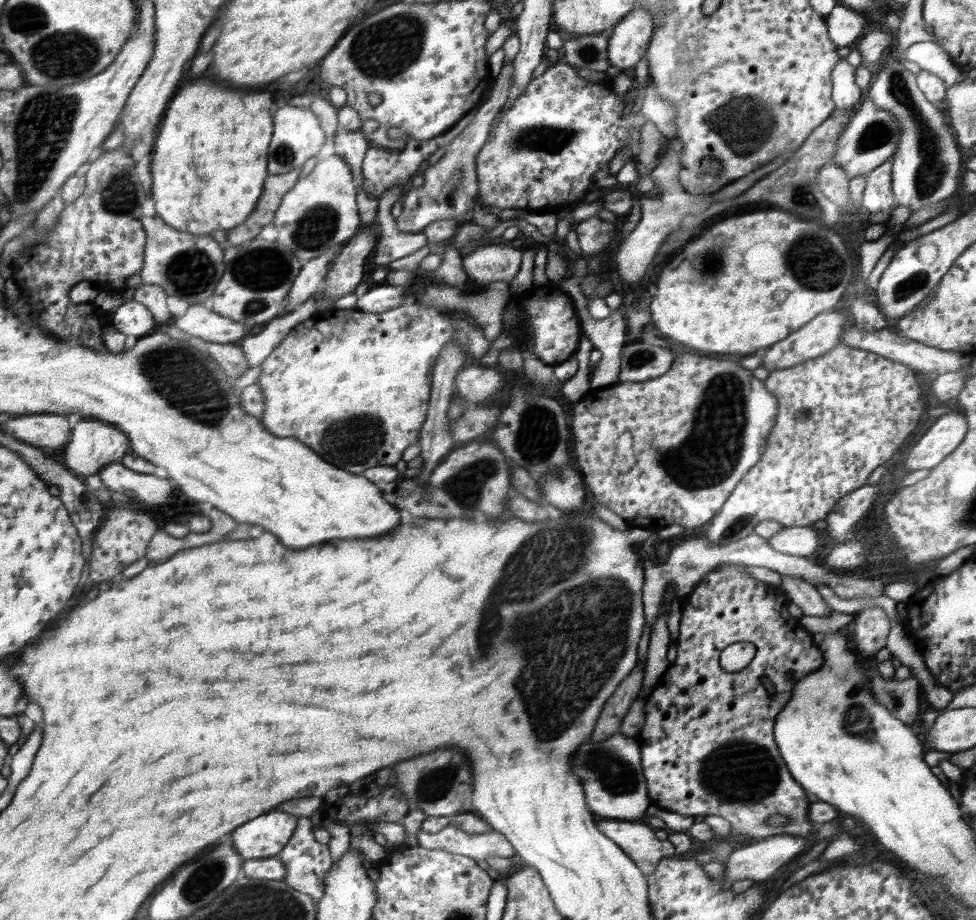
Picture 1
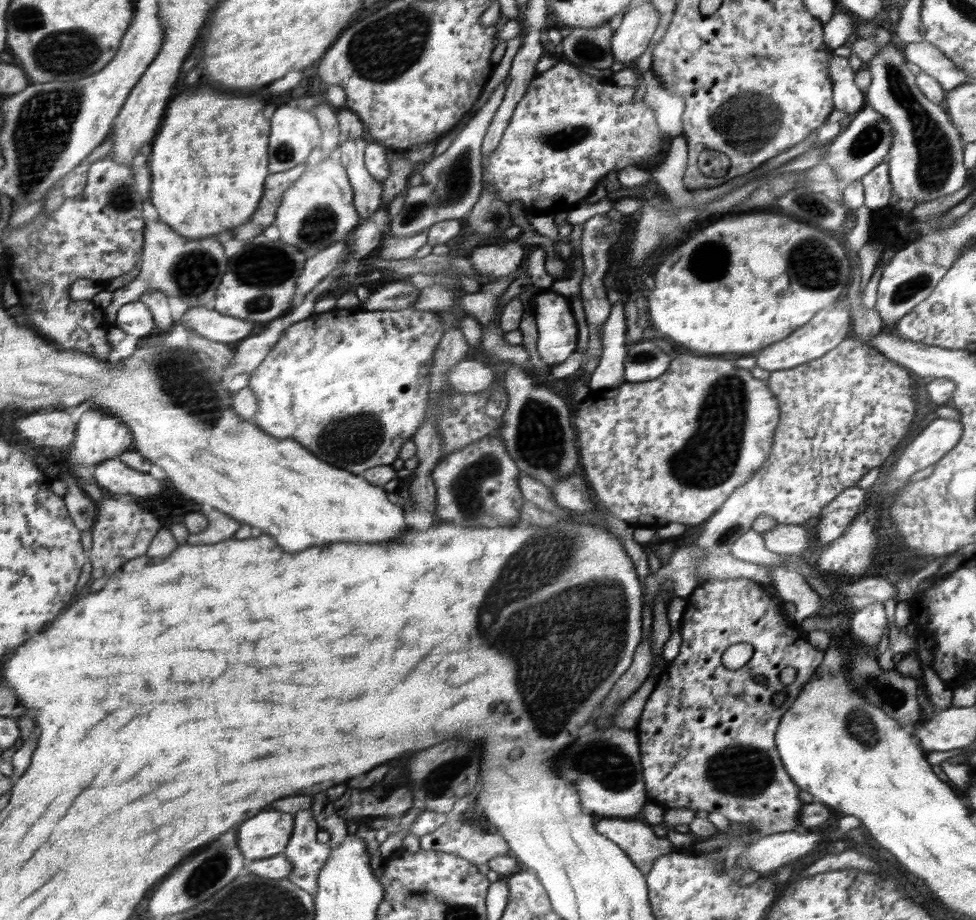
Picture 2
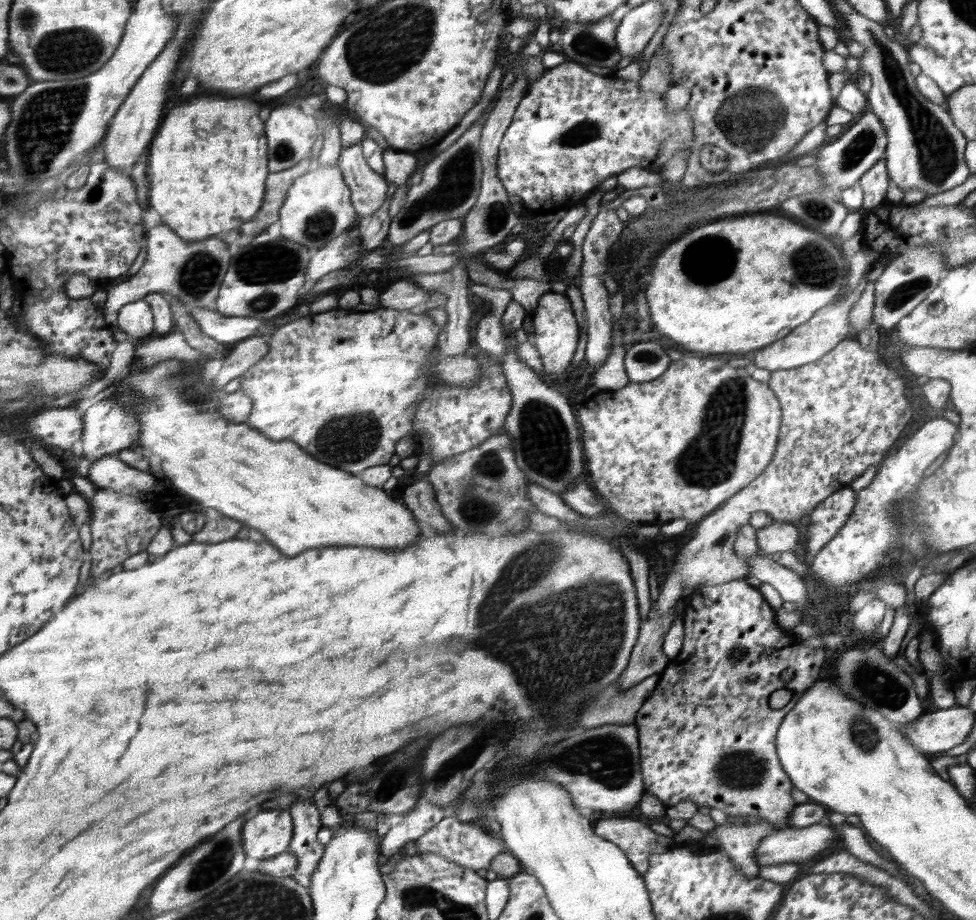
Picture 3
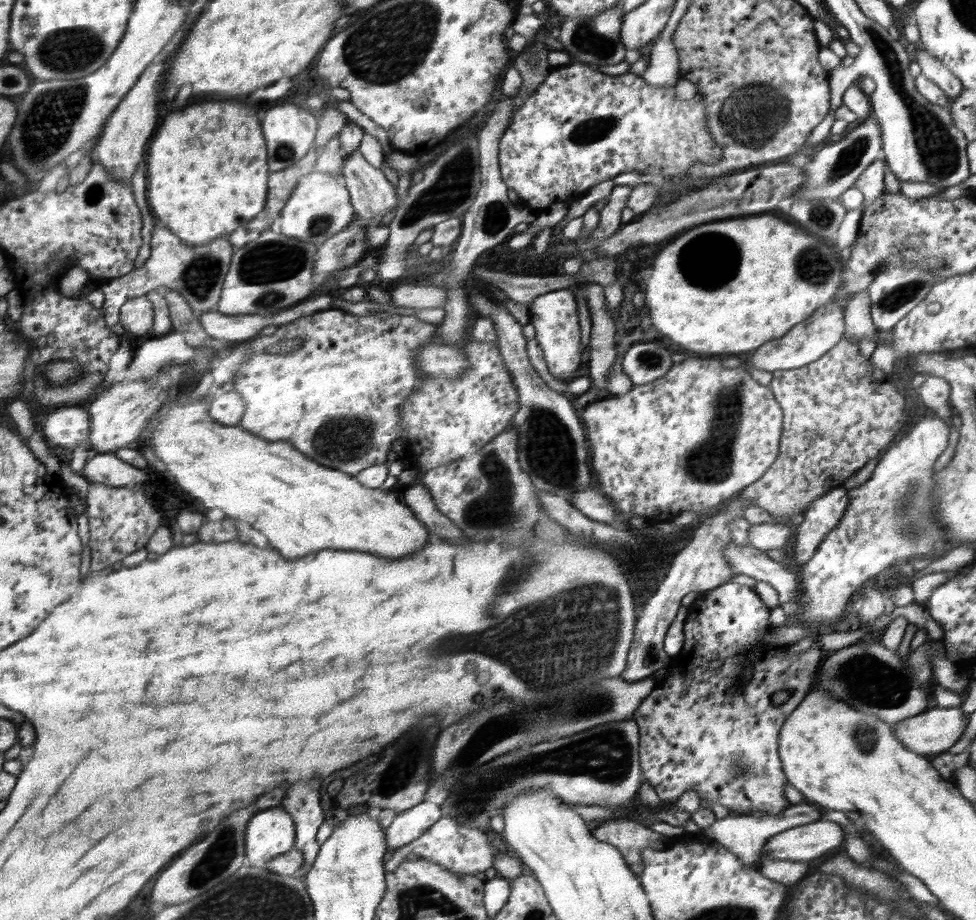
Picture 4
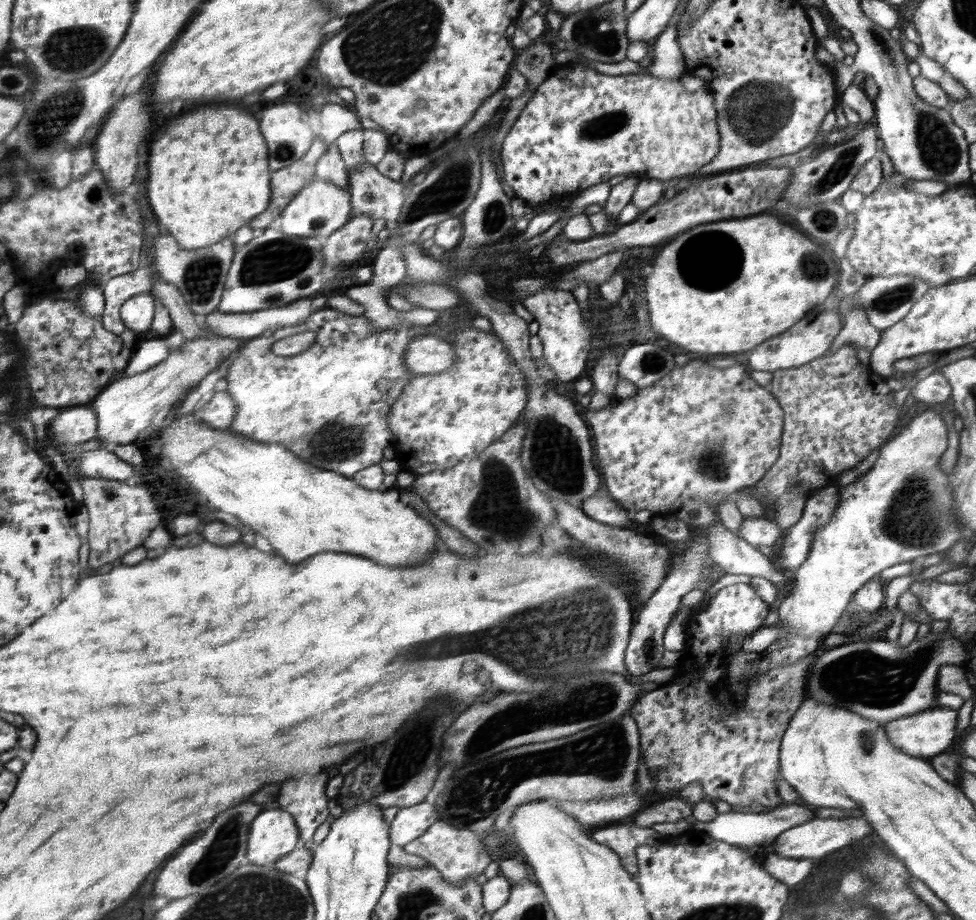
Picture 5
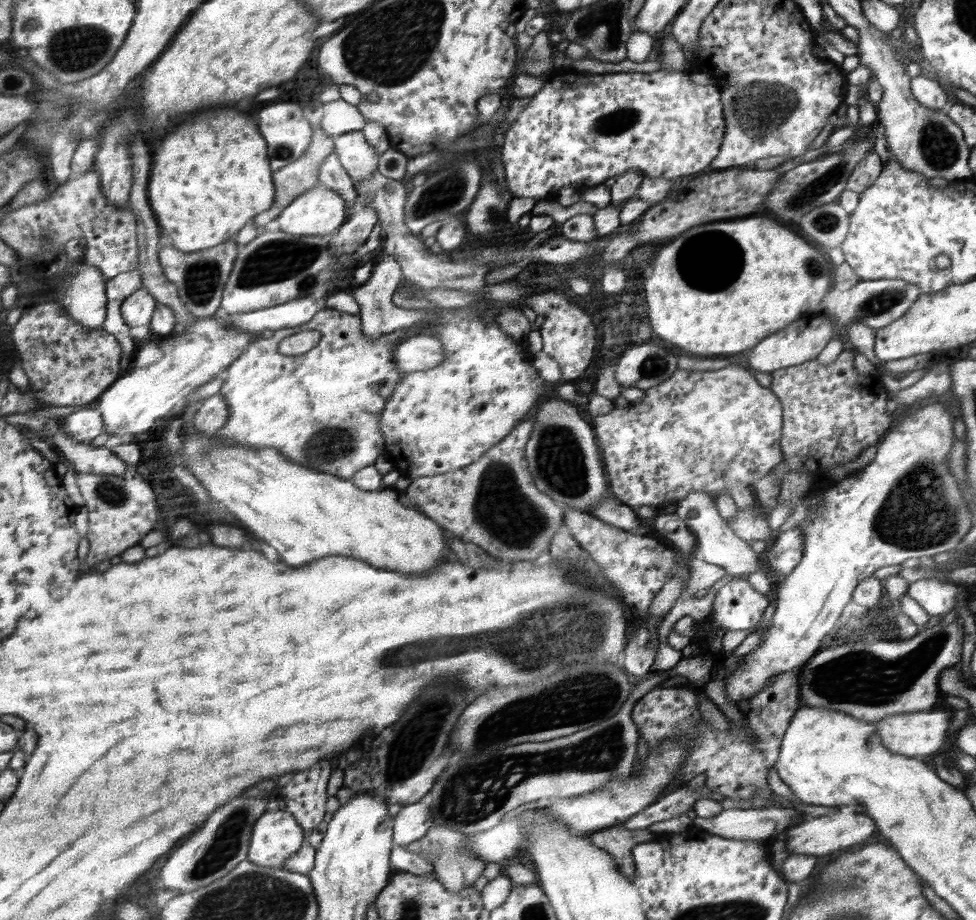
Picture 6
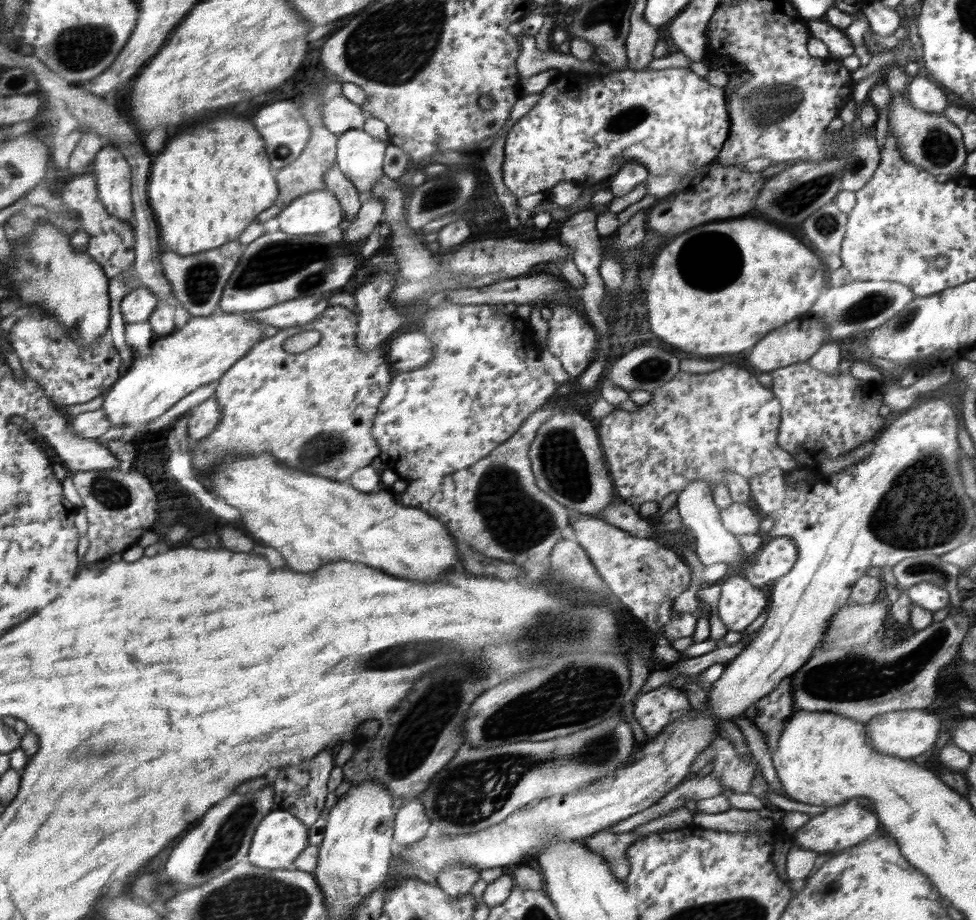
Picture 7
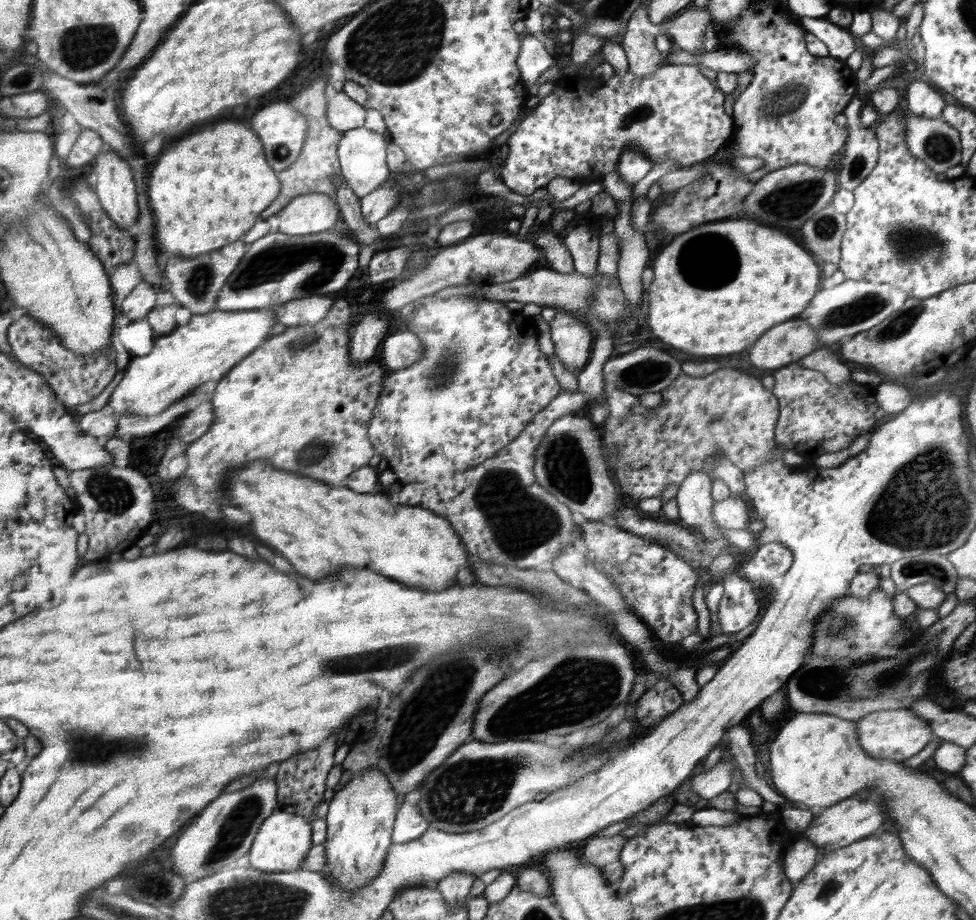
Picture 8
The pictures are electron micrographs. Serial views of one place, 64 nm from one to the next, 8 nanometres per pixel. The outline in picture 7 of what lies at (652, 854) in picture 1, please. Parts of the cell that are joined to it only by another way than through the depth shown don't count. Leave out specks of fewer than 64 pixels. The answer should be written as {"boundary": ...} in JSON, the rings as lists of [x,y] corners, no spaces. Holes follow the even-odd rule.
{"boundary":[[[608,829],[591,835],[585,843],[592,852],[607,860],[619,881],[624,881],[631,874],[631,861],[627,859],[628,847],[643,837],[632,831],[615,833]]]}

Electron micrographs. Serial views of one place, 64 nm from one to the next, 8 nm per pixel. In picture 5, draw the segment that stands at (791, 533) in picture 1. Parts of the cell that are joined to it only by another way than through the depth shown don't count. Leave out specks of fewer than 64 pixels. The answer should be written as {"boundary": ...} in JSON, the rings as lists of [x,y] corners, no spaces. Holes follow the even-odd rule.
{"boundary":[[[744,518],[740,527],[740,538],[747,541],[748,544],[755,546],[774,546],[781,542],[784,535],[782,528],[776,525],[776,522],[765,518]]]}

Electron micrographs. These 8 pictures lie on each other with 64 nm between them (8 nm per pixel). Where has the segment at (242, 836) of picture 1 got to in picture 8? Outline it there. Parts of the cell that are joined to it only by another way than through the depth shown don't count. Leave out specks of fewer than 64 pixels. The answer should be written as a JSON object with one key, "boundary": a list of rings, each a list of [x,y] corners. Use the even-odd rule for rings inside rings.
{"boundary":[[[278,809],[268,816],[259,828],[248,853],[252,867],[266,872],[298,871],[314,846],[312,823],[295,813],[280,812]]]}

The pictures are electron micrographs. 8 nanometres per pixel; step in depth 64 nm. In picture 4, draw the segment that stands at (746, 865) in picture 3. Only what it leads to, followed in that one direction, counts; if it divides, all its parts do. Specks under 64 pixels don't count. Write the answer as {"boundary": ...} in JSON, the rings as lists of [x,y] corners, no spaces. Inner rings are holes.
{"boundary":[[[802,802],[802,804],[796,803],[796,806],[789,806],[784,809],[784,812],[780,814],[768,814],[762,817],[754,817],[754,815],[744,814],[729,814],[724,818],[716,819],[712,826],[706,826],[702,828],[702,831],[708,838],[726,845],[732,852],[740,852],[740,858],[744,858],[743,863],[751,865],[751,868],[758,868],[760,864],[761,854],[760,848],[764,846],[767,838],[776,836],[779,832],[788,830],[789,828],[796,828],[802,826],[802,824],[810,824],[810,822],[816,822],[821,818],[820,812],[810,806],[810,802]]]}

